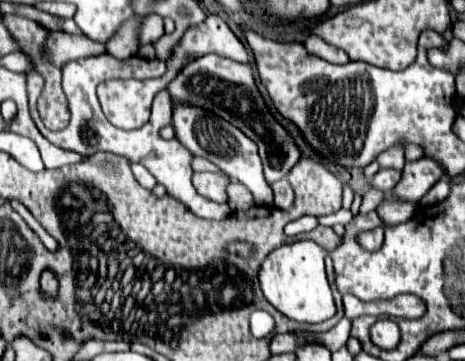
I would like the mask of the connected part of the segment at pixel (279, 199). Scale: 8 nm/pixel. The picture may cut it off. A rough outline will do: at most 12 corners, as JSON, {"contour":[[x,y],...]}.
{"contour":[[286,179],[274,183],[274,205],[292,207],[294,191]]}

